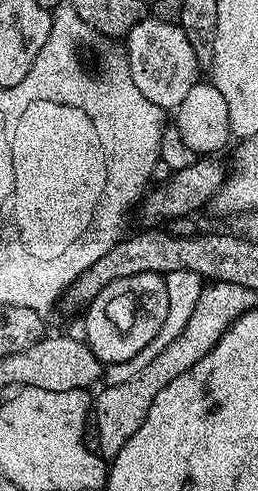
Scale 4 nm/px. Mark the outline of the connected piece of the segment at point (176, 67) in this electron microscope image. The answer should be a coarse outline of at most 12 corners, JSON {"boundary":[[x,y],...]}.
{"boundary":[[140,20],[124,37],[147,102],[176,110],[203,65],[177,24]]}

